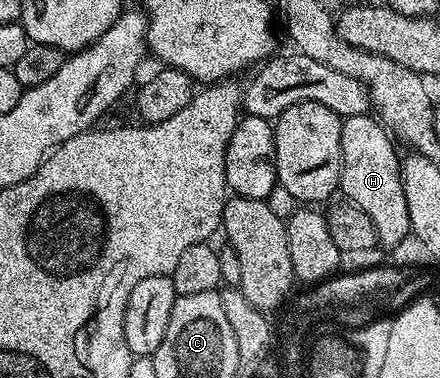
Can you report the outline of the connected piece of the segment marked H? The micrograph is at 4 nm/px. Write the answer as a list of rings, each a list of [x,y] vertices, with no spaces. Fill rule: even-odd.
[[[371,114],[355,115],[342,122],[342,161],[340,162],[340,186],[344,191],[343,198],[352,203],[358,209],[370,217],[370,221],[376,230],[376,242],[382,248],[396,247],[404,238],[409,238],[412,226],[410,225],[410,213],[406,209],[406,193],[402,185],[402,173],[400,172],[401,156],[396,156],[396,147],[393,136],[379,118]]]

